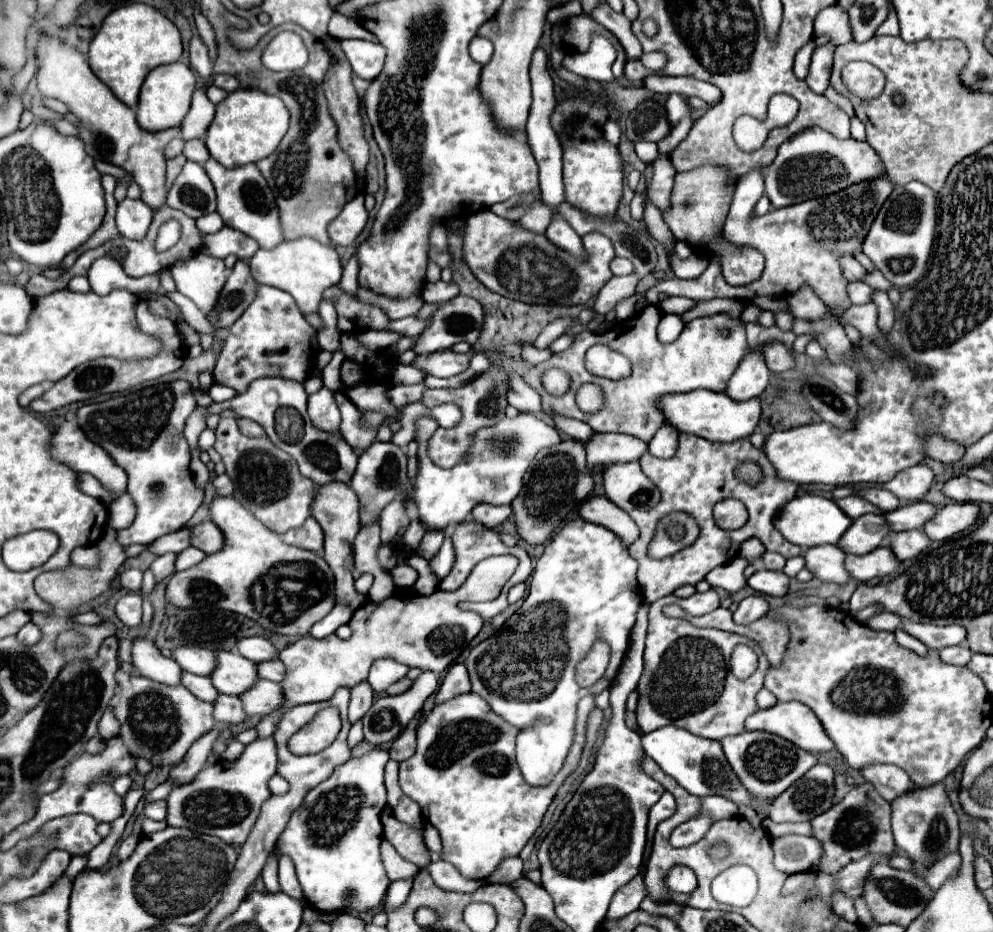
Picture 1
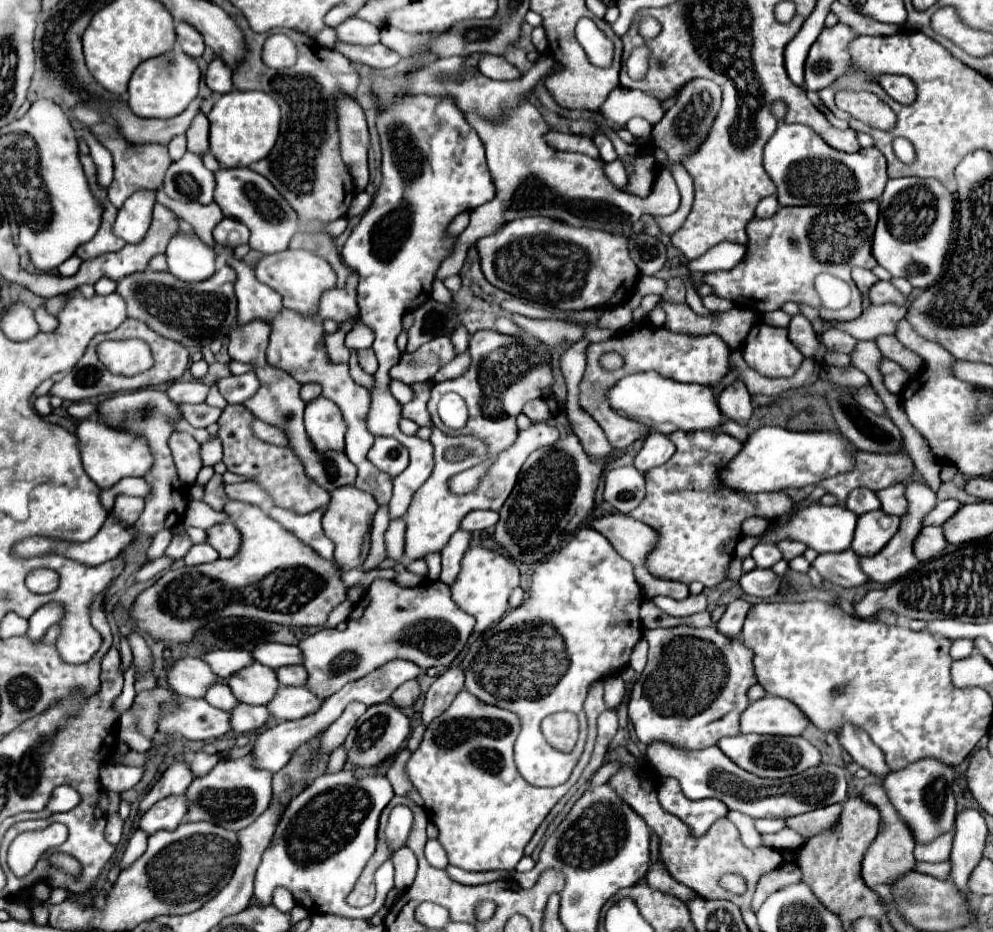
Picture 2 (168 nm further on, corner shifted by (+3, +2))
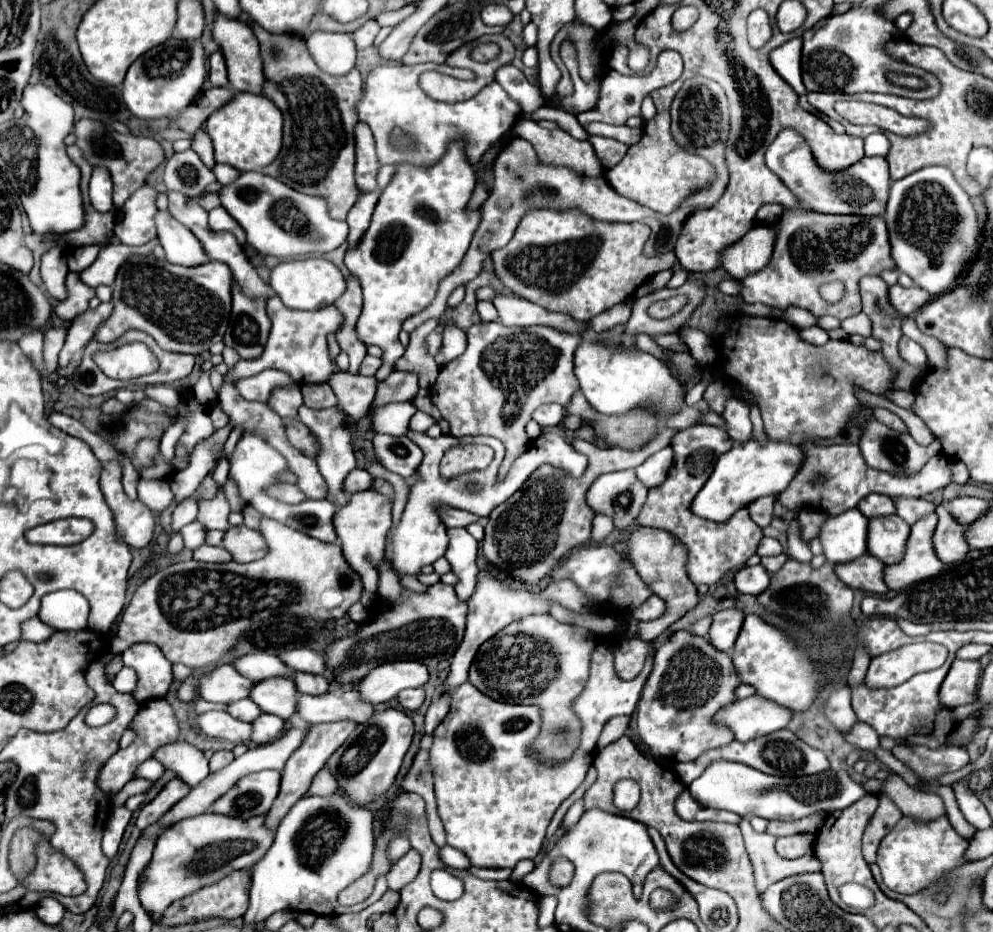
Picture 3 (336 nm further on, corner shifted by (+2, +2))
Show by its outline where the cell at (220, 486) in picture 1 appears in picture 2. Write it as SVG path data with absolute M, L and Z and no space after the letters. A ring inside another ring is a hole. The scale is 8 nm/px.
M237 482L237 484L225 484L225 494L233 500L249 502L249 504L267 504L267 494L255 484L255 482Z

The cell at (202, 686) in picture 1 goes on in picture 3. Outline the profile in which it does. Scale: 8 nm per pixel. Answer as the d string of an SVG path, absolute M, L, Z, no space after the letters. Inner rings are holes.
M250 698L228 704L228 712L242 722L254 722L254 718L258 718L258 714L262 714L262 710Z

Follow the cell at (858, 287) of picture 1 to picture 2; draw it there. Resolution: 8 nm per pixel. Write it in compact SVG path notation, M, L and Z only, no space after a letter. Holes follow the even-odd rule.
M875 282L869 290L869 298L875 302L875 304L885 304L885 302L895 302L895 304L905 304L907 298L897 290L893 288L891 282Z

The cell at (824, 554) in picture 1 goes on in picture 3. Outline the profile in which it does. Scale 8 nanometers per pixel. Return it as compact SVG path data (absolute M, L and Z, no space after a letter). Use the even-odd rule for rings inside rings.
M866 554L856 562L836 566L836 574L850 588L872 592L872 594L886 594L888 586L884 582L884 568L886 568L884 562Z

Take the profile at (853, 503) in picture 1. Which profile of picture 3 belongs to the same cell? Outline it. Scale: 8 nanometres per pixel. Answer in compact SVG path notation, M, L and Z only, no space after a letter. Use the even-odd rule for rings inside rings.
M870 494L866 496L860 504L858 510L866 516L866 518L878 518L878 516L890 516L896 512L894 500L890 496L882 496L882 494Z

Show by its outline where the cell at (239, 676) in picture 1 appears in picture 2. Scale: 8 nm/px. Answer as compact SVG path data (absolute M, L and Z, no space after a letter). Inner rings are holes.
M259 662L247 666L245 670L239 670L237 674L231 674L227 678L227 684L233 690L233 696L245 704L267 704L279 688L275 670Z

